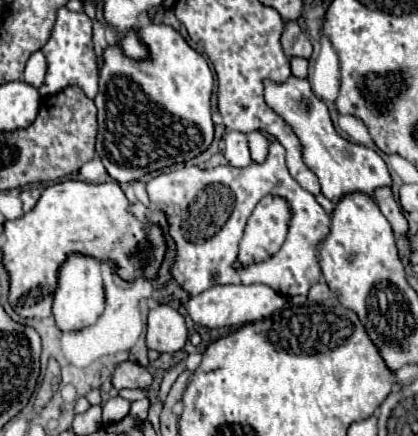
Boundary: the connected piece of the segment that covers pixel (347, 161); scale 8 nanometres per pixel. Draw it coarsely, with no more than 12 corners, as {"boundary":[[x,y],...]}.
{"boundary":[[308,80],[266,82],[264,100],[292,126],[322,194],[372,196],[392,184],[374,150],[334,130]]}

